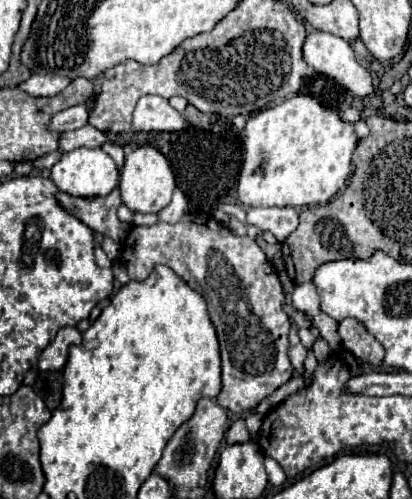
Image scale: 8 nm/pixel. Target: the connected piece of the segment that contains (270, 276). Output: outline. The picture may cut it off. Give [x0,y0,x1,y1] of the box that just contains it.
[122,214,294,414]

